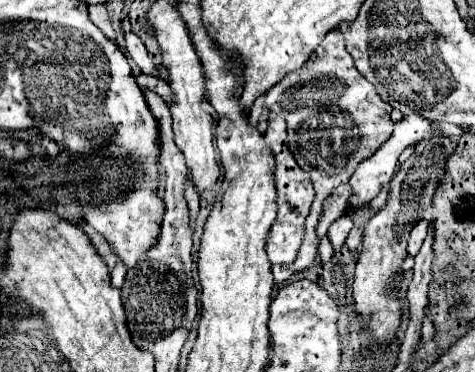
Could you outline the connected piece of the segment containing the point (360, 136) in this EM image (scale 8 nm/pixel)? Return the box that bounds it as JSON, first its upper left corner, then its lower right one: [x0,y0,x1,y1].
[264,28,394,282]

